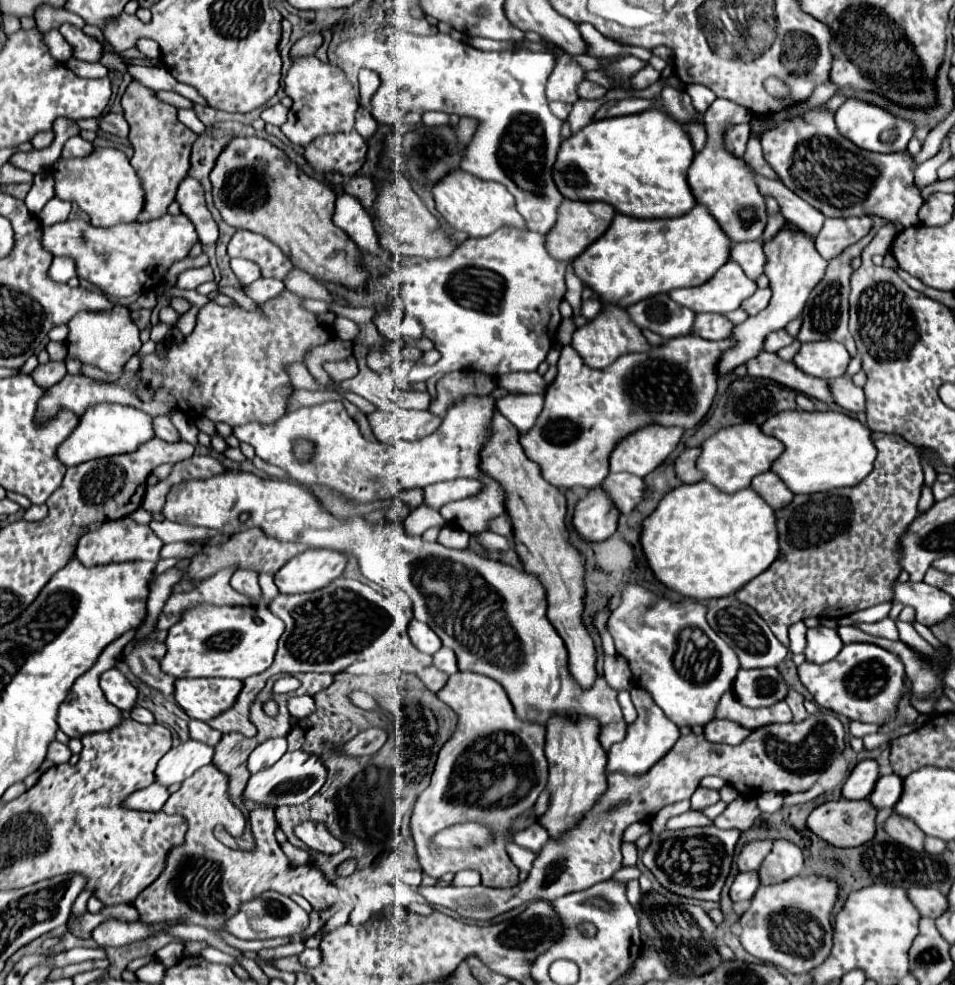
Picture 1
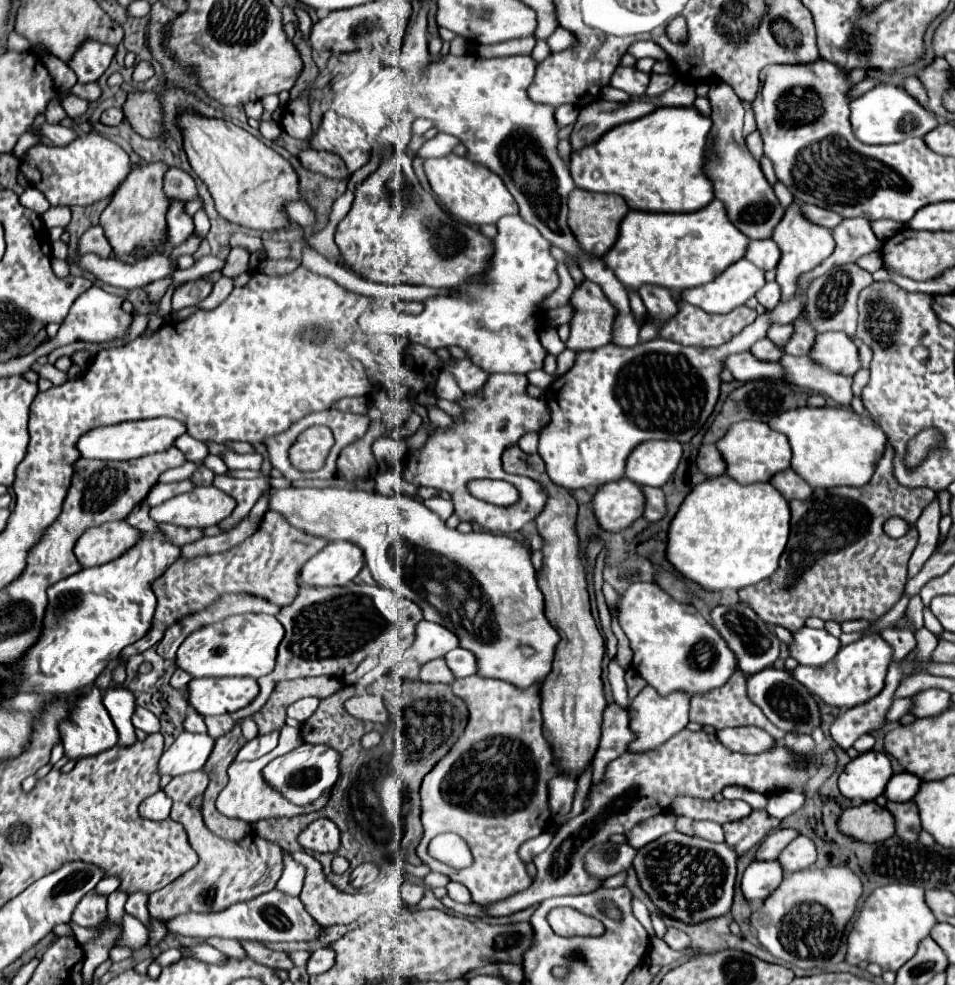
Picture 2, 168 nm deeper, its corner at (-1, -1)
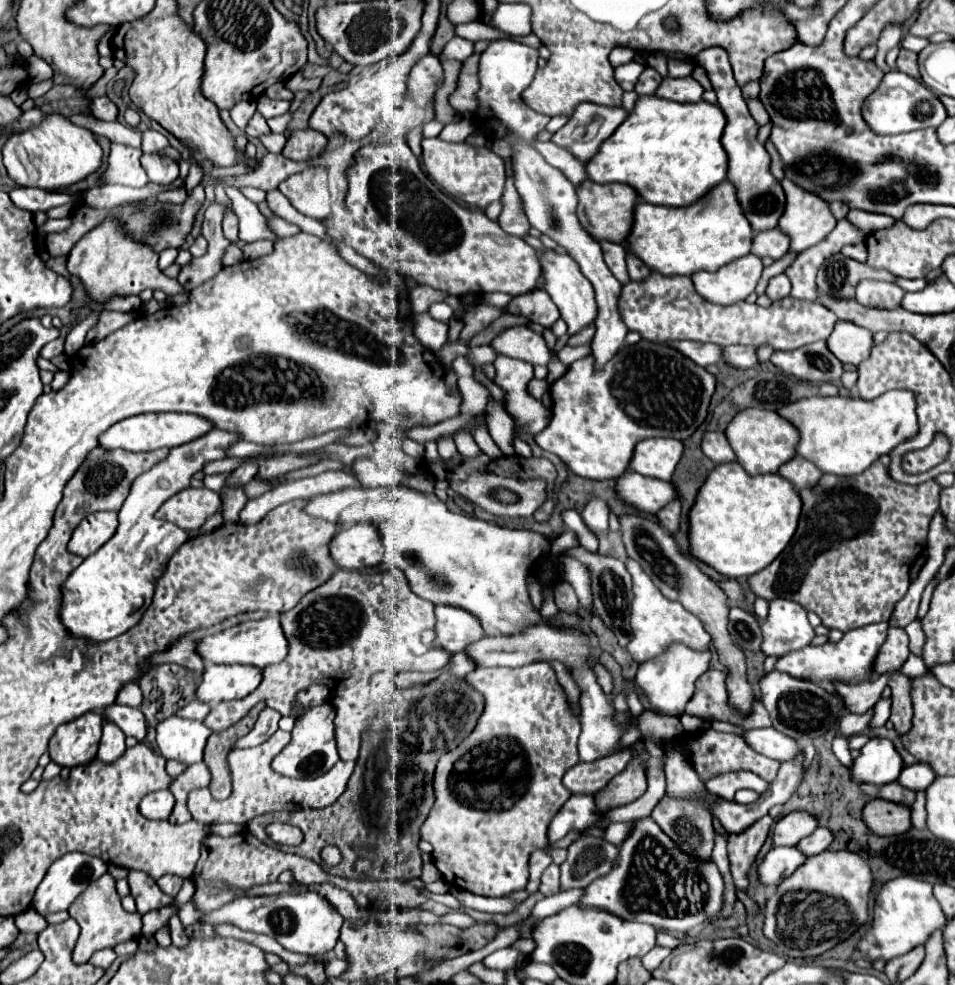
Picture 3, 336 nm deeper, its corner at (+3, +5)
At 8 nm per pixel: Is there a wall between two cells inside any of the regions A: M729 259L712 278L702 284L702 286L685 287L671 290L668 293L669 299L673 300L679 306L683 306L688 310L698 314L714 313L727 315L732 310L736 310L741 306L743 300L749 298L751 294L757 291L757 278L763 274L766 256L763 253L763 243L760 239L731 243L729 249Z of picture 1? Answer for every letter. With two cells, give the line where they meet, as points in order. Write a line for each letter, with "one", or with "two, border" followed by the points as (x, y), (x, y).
A: two, border (730, 259), (748, 277), (755, 281)

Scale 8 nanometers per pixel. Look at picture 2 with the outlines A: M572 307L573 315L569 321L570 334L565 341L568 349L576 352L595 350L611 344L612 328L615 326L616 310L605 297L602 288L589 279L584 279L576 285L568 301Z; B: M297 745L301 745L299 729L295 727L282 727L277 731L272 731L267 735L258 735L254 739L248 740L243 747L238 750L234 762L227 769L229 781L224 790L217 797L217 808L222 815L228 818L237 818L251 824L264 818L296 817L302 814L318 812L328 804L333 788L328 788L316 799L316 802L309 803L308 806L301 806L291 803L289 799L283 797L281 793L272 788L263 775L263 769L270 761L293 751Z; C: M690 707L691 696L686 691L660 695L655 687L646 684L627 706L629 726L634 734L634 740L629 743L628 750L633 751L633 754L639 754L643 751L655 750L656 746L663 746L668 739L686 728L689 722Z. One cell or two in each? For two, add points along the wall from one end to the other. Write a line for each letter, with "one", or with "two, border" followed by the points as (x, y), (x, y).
A: one
B: two, border (279, 730), (277, 743), (264, 755), (252, 760), (235, 760)
C: one

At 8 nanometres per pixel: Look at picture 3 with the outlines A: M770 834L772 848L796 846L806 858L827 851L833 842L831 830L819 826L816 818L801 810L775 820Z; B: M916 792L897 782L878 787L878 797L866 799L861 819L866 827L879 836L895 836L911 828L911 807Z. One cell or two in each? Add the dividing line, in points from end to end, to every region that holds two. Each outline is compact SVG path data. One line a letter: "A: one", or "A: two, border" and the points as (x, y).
A: two, border (819, 826), (806, 836), (794, 845)
B: two, border (878, 797), (903, 804), (910, 808)

